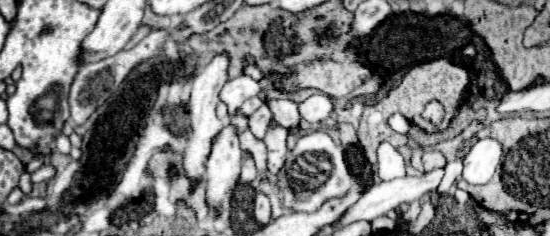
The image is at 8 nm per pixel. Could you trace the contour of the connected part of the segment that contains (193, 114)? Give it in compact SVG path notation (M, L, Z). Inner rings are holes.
M218 54L208 66L200 68L194 76L194 82L192 82L192 98L190 98L190 138L188 138L188 146L182 154L184 162L182 162L182 168L184 168L184 176L192 182L200 182L202 176L204 176L204 170L206 170L206 160L208 160L208 154L210 154L210 148L212 148L212 142L214 142L214 136L218 136L218 132L224 128L224 122L220 122L216 118L216 106L220 102L218 94L222 90L222 86L226 84L226 72L228 72L228 56L226 54Z

